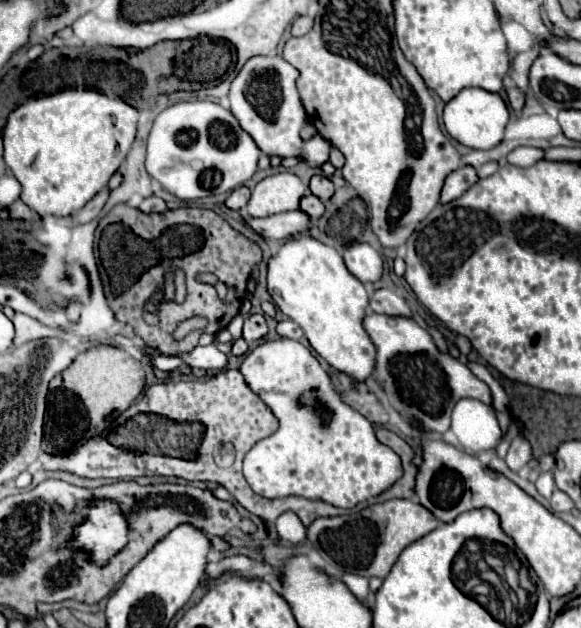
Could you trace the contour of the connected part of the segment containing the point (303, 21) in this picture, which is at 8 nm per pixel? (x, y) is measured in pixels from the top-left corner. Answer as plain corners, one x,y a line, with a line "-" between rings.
298,16
292,24
292,36
304,36
308,30
312,30
312,18
310,16

